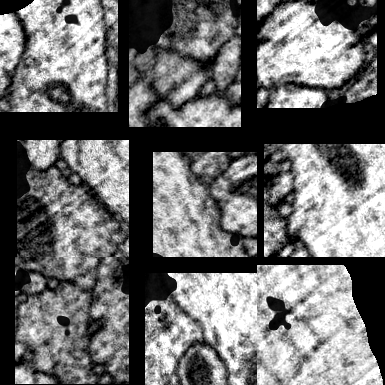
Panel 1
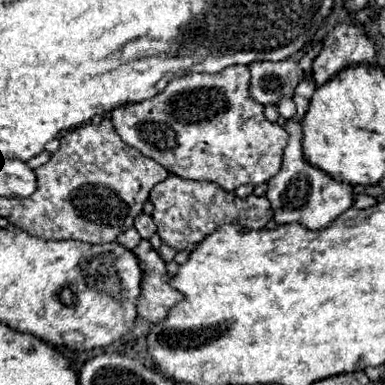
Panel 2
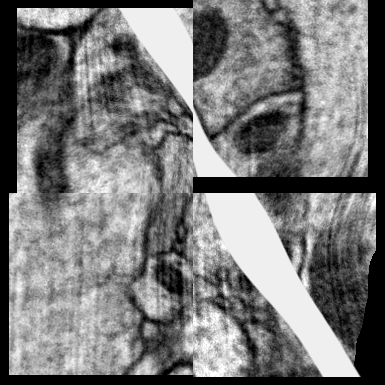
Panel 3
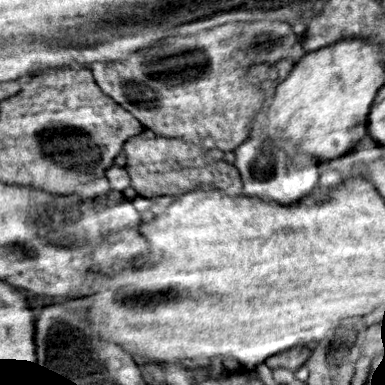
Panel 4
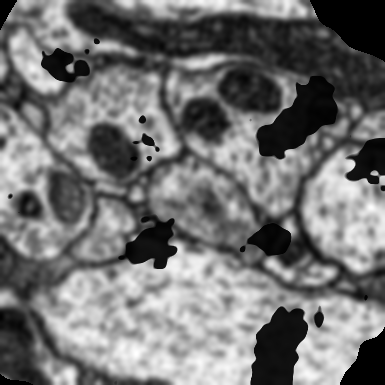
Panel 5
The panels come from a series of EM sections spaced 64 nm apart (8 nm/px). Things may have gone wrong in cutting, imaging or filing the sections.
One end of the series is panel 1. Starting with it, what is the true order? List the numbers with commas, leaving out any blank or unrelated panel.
1, 3, 2, 4, 5

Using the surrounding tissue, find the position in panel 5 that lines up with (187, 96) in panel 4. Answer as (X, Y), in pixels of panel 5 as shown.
(248, 127)

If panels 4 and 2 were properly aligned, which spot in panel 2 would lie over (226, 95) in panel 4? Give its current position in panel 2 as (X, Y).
(255, 127)

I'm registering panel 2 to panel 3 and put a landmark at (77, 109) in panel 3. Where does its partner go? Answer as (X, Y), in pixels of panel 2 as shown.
(152, 325)

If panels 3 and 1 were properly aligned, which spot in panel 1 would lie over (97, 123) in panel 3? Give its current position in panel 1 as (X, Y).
(179, 63)

